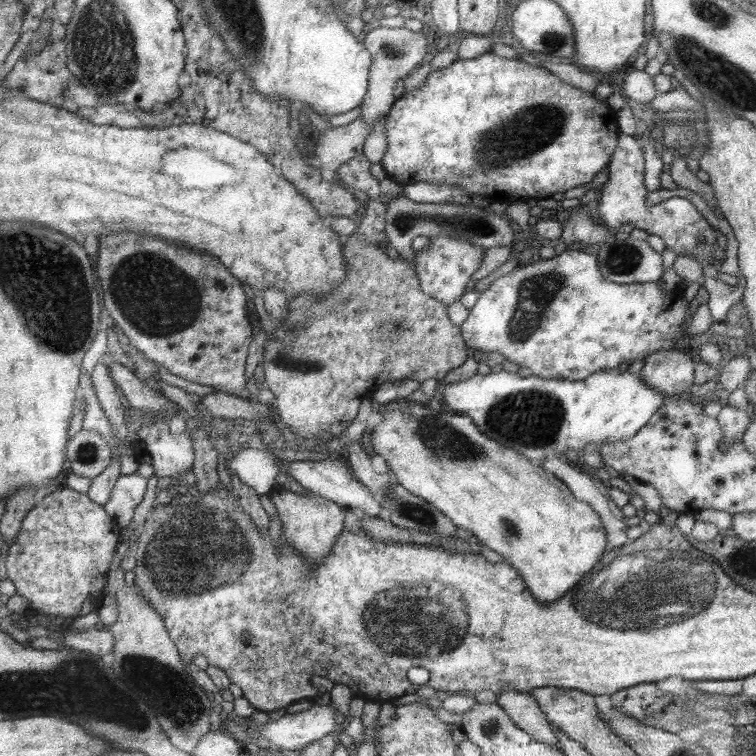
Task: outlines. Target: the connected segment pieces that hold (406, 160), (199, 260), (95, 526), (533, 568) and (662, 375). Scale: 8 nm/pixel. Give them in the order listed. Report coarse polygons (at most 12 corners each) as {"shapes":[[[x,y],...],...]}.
{"shapes":[[[491,51],[383,118],[397,185],[491,202],[587,184],[615,112]],[[98,240],[138,356],[249,402],[242,284],[203,251]],[[65,487],[41,495],[9,547],[34,612],[77,616],[101,592],[117,532]],[[376,408],[395,484],[537,600],[603,556],[599,516],[469,417]],[[681,352],[649,355],[638,374],[665,398],[691,388],[693,362]]]}

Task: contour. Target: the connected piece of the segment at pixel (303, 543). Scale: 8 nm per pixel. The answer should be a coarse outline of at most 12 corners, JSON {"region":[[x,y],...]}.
{"region":[[311,492],[269,494],[282,540],[319,566],[345,510]]}

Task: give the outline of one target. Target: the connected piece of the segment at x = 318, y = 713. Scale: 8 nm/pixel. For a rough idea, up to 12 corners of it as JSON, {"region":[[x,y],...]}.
{"region":[[329,705],[248,726],[281,752],[304,749],[333,732]]}

